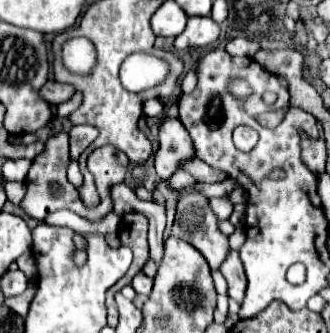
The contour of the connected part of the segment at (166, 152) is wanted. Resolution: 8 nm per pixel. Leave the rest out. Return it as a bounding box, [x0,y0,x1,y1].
[156,119,194,179]

